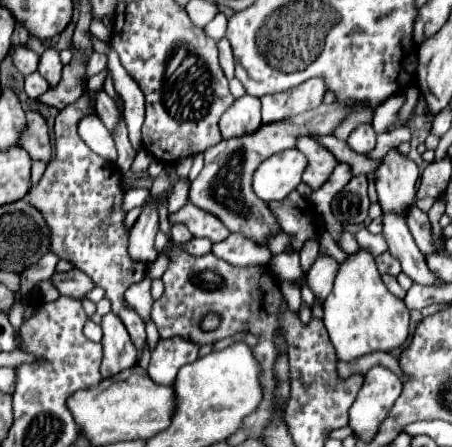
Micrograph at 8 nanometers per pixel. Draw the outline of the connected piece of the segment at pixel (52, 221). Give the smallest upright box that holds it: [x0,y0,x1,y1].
[28,71,146,351]

